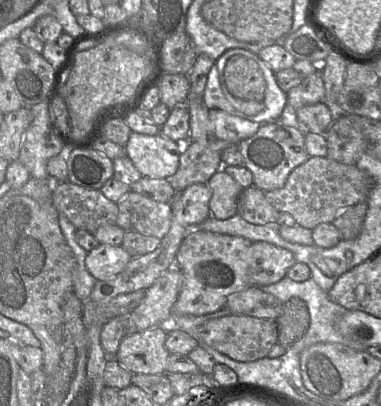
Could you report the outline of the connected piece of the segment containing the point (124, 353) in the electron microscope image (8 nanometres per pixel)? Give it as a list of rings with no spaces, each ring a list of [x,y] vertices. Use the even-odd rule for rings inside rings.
[[[168,324],[160,325],[161,326],[149,328],[141,332],[127,334],[121,341],[115,357],[110,358],[115,358],[122,366],[124,366],[132,374],[161,375],[167,373],[166,367],[170,353],[165,346],[165,342],[168,333],[166,331],[166,327],[169,327],[169,325]]]

